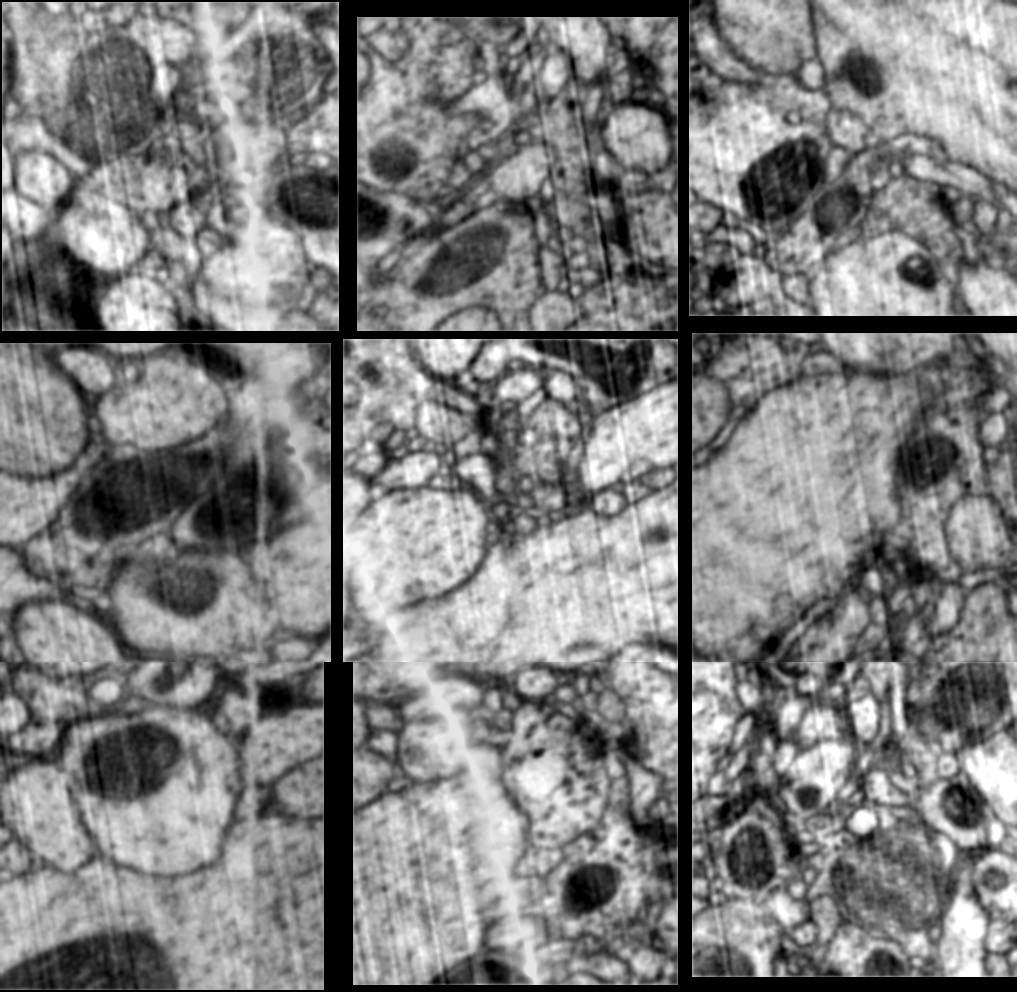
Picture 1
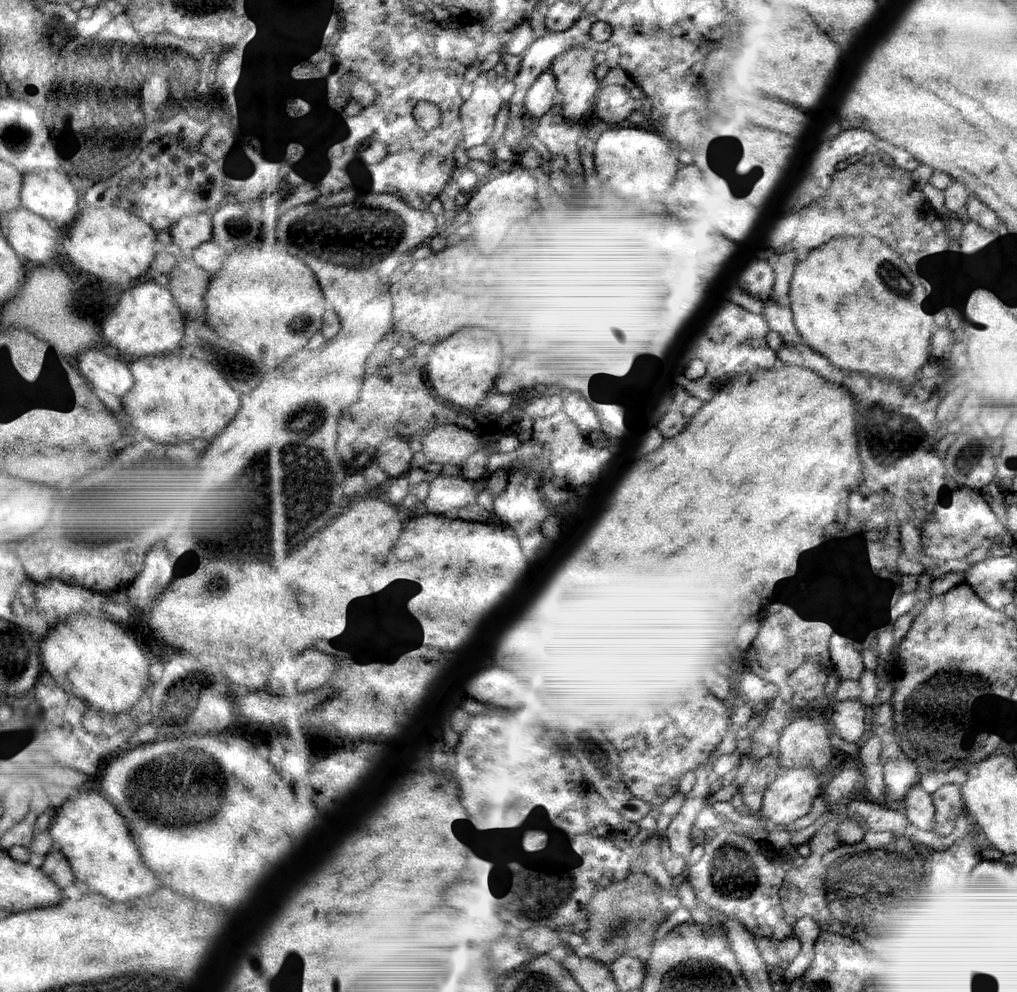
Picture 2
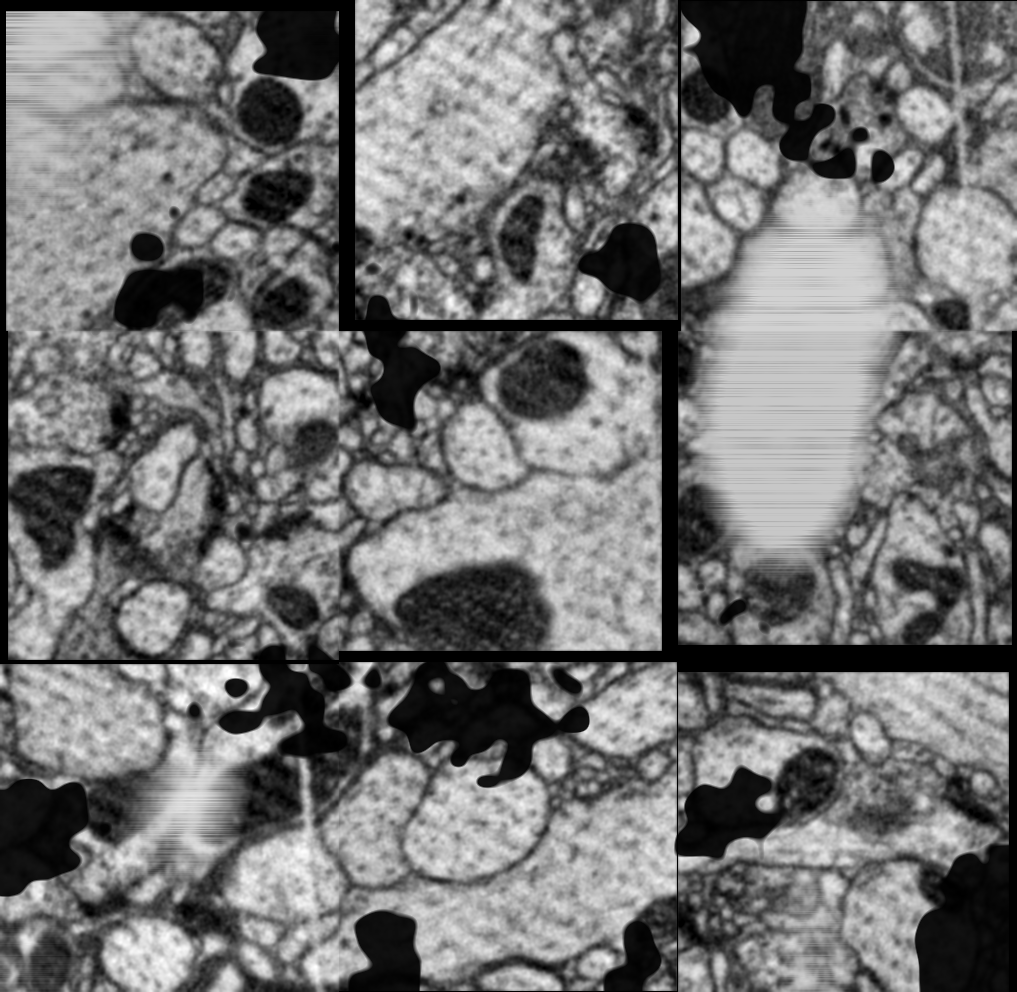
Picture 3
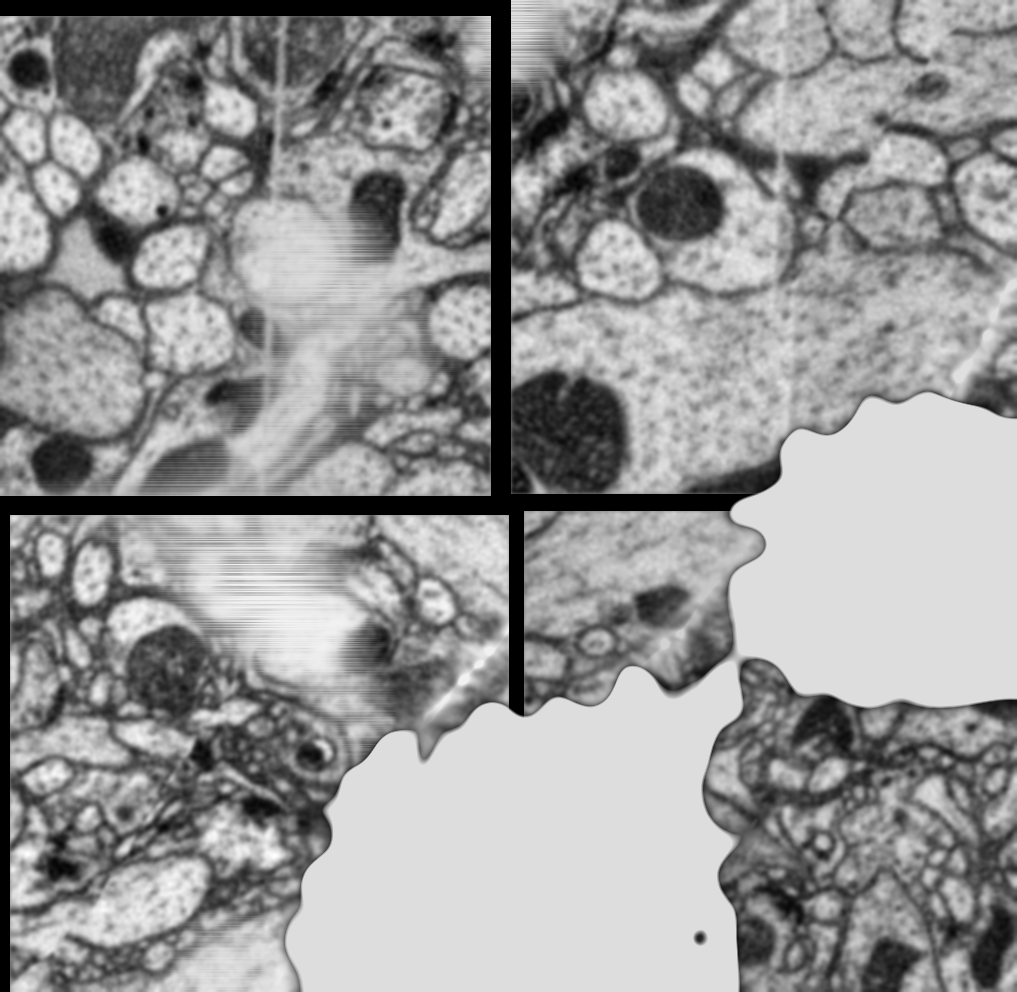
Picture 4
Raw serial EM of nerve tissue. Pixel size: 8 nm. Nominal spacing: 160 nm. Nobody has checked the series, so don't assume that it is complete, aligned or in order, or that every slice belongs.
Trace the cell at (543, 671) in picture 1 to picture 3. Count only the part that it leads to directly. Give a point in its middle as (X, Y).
(602, 964)

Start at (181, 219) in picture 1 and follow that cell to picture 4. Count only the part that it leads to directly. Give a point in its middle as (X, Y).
(223, 160)

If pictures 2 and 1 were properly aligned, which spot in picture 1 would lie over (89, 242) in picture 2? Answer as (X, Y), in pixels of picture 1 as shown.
(92, 239)

